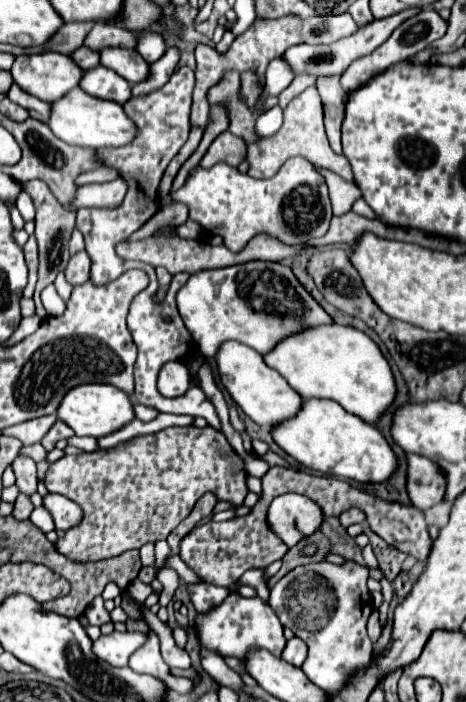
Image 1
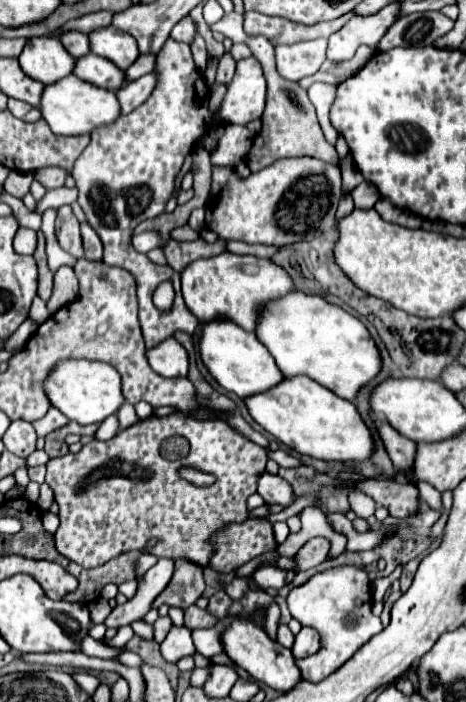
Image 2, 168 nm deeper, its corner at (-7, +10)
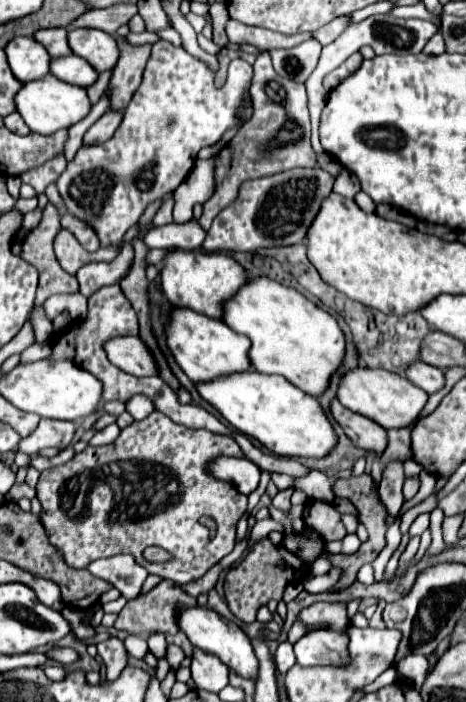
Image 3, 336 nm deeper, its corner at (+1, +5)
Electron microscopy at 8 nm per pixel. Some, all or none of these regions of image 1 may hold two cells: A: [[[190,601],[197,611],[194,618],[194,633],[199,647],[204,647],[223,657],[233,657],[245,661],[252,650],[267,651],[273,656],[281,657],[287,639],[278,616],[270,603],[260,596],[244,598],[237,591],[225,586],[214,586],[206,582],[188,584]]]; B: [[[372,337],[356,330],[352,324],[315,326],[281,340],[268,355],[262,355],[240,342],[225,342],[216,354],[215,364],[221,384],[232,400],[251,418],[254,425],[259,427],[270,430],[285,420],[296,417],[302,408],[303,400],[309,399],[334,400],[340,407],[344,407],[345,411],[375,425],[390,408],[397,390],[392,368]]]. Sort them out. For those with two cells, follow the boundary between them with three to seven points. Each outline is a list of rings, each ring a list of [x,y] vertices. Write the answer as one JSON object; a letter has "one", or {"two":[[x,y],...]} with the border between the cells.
{"A":{"two":[[230,590],[223,600],[205,611],[197,612]]},"B":{"two":[[264,355],[263,359],[265,362],[303,399]]}}

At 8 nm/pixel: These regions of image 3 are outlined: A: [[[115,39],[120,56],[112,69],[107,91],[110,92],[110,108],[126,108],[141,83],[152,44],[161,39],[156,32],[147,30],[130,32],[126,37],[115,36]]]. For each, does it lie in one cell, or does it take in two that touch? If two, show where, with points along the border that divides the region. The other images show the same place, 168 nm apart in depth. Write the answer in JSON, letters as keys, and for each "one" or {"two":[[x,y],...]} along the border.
{"A":{"two":[[126,36],[132,44],[148,42],[151,45]]}}

